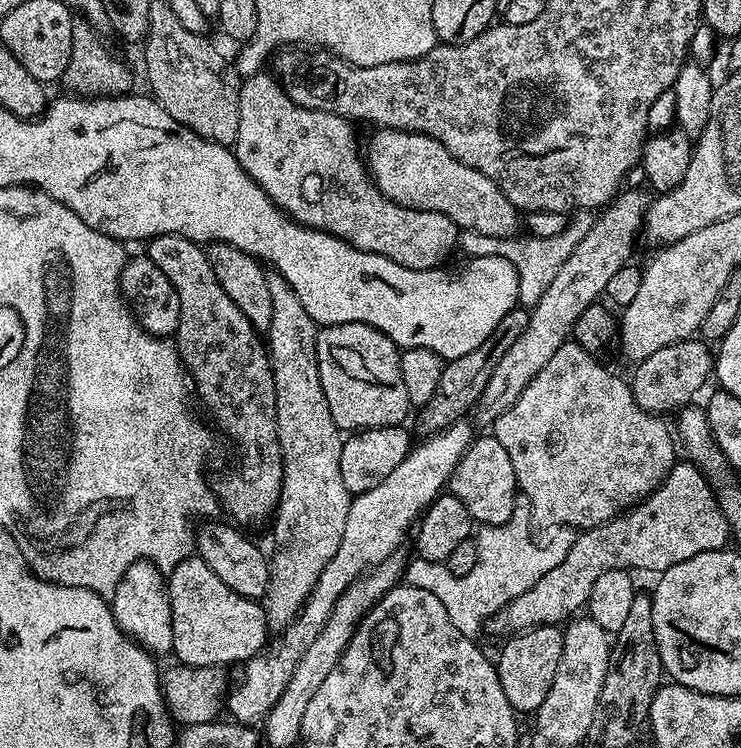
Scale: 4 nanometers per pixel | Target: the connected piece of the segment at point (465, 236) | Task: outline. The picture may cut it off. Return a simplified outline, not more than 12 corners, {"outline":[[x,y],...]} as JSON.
{"outline":[[579,213],[553,237],[492,238],[461,231],[468,258],[516,271],[516,296],[531,306],[586,238],[596,216]]}

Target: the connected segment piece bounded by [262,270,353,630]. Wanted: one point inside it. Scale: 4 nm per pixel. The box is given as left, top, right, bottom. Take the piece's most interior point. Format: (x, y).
(311, 514)

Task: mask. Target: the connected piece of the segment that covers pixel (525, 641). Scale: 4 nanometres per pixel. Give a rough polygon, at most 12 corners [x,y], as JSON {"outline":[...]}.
{"outline":[[530,628],[495,661],[502,694],[534,714],[550,694],[563,631]]}

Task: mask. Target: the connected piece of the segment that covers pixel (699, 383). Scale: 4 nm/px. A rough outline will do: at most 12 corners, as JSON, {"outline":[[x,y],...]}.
{"outline":[[699,338],[639,361],[638,406],[672,414],[710,380],[714,352]]}

